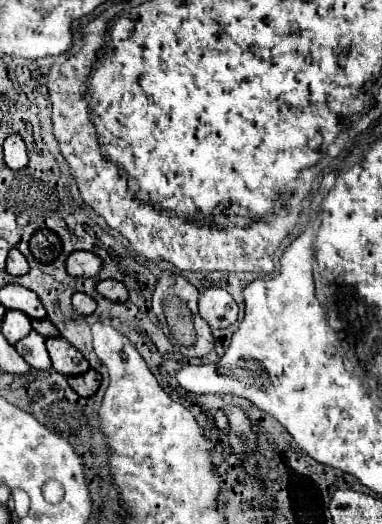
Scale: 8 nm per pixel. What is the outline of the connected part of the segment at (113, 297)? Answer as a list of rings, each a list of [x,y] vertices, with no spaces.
[[[112,279],[100,281],[100,283],[96,285],[96,291],[98,291],[102,297],[106,297],[106,299],[110,299],[110,301],[114,301],[114,303],[124,303],[124,301],[128,299],[128,291],[126,291],[126,287],[124,287],[120,281],[112,281]]]

